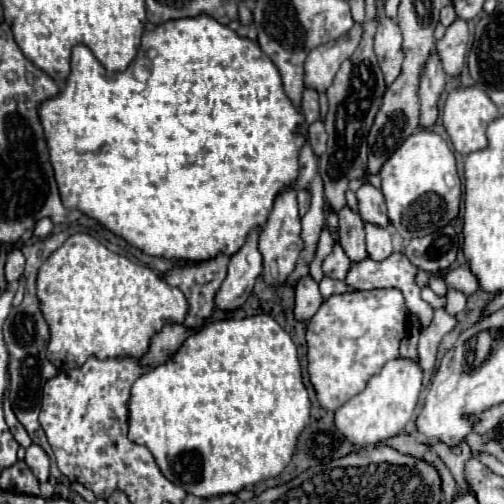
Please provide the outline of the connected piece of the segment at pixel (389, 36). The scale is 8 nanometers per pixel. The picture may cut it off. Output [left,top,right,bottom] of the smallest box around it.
[375,16,405,84]

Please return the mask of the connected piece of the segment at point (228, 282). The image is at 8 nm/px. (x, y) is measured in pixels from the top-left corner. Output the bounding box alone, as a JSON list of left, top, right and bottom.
[215,230,261,314]

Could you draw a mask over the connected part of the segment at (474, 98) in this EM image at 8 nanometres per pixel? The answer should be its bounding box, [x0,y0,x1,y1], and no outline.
[443,86,499,154]

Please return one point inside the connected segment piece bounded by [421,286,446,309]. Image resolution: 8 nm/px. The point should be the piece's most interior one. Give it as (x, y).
(427, 294)

